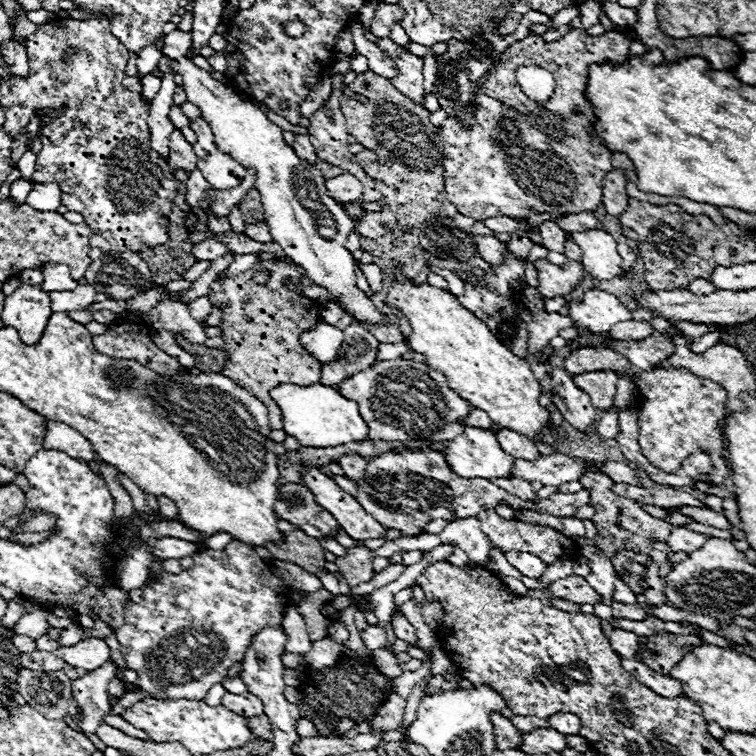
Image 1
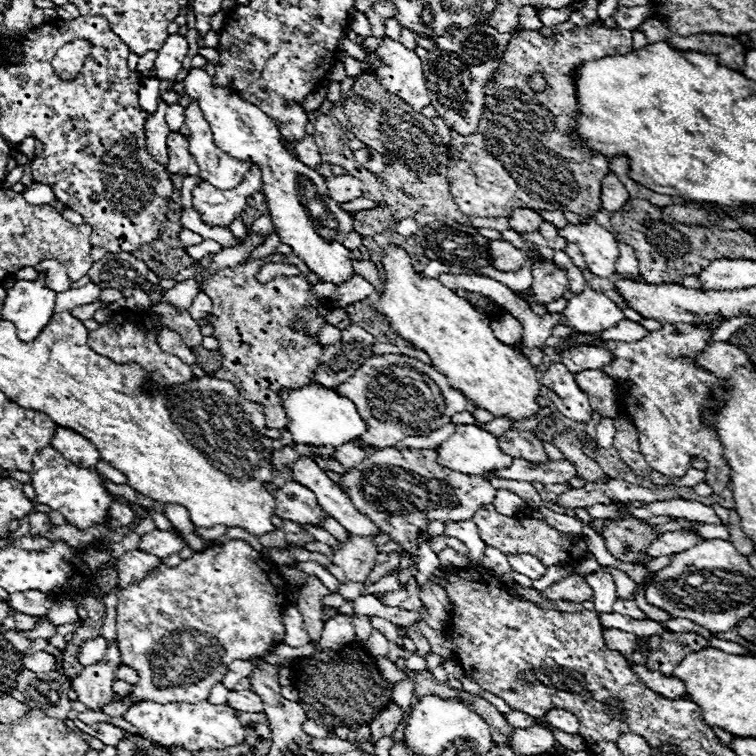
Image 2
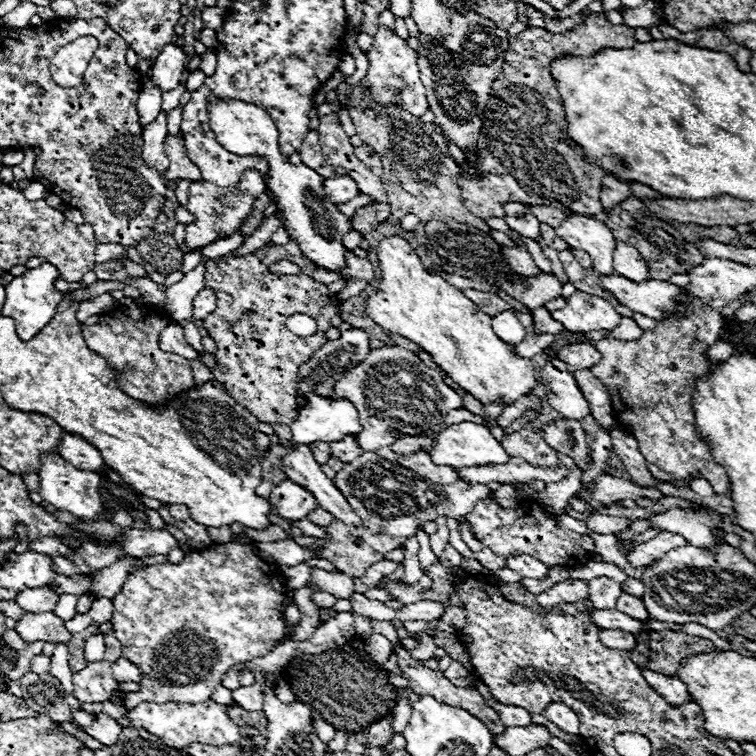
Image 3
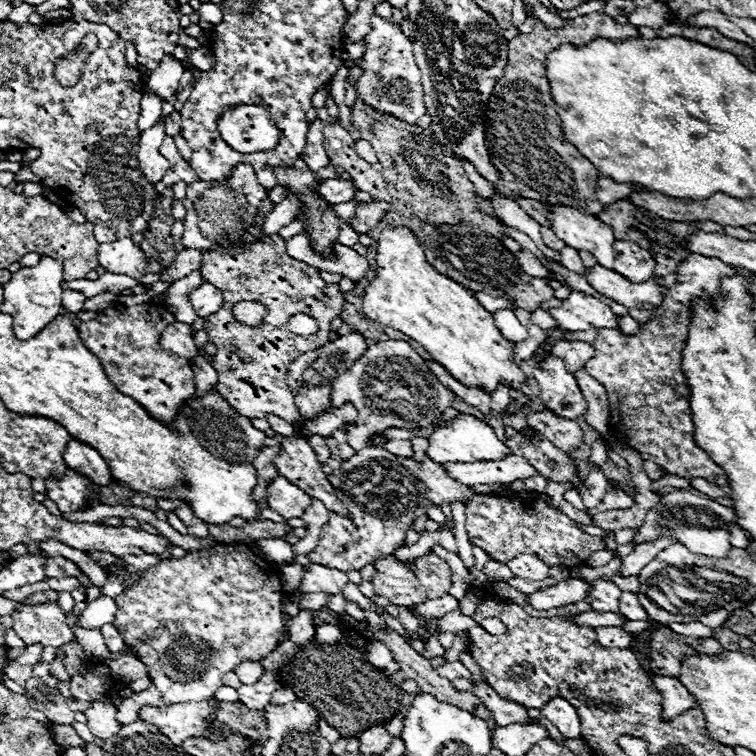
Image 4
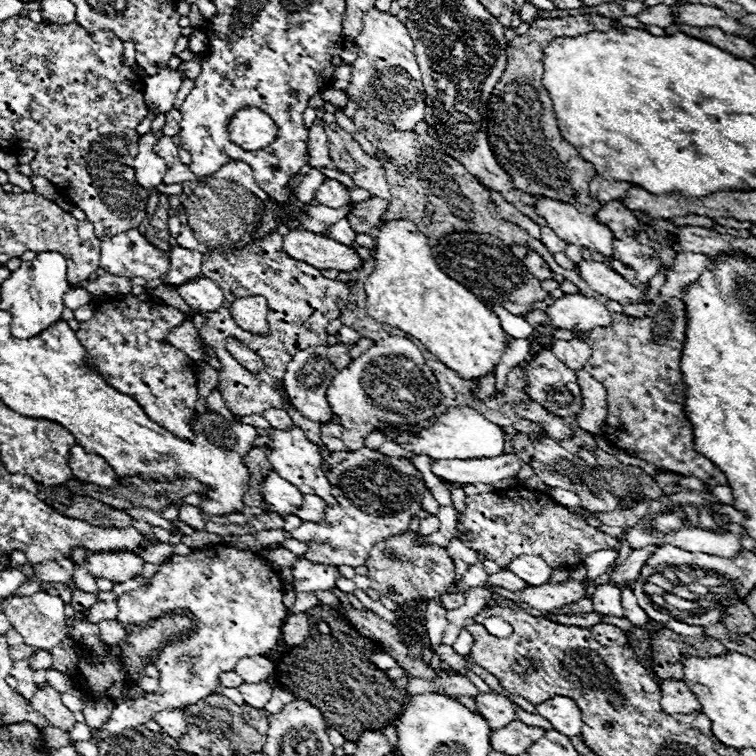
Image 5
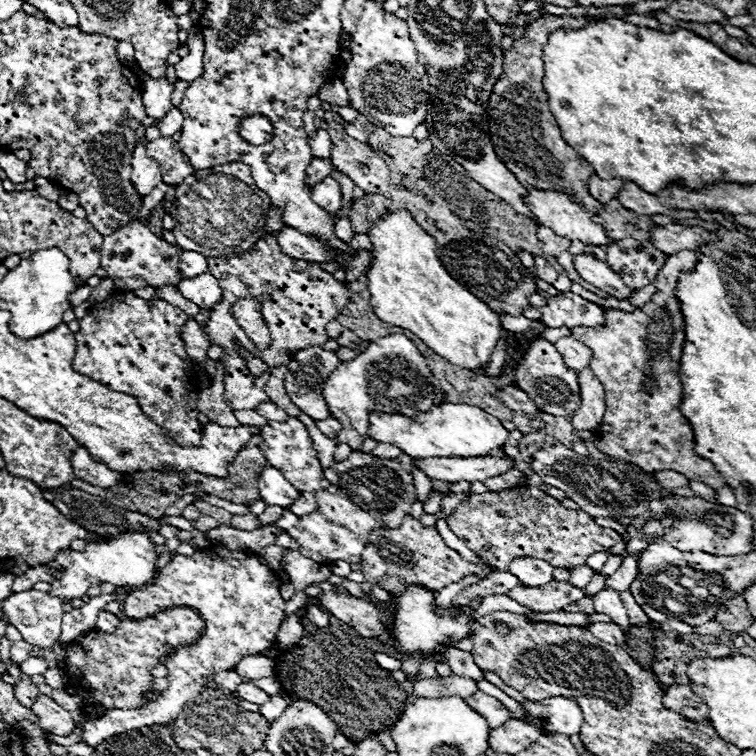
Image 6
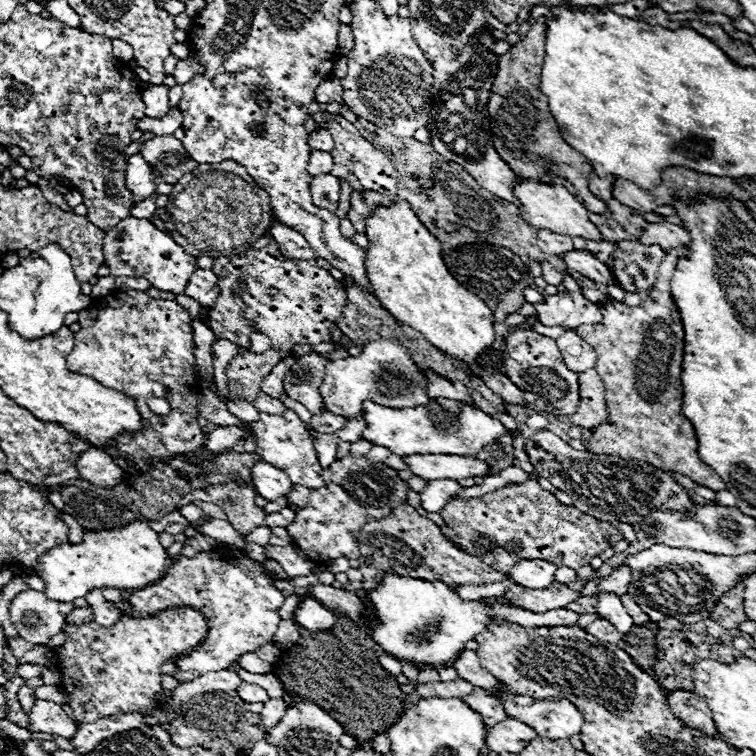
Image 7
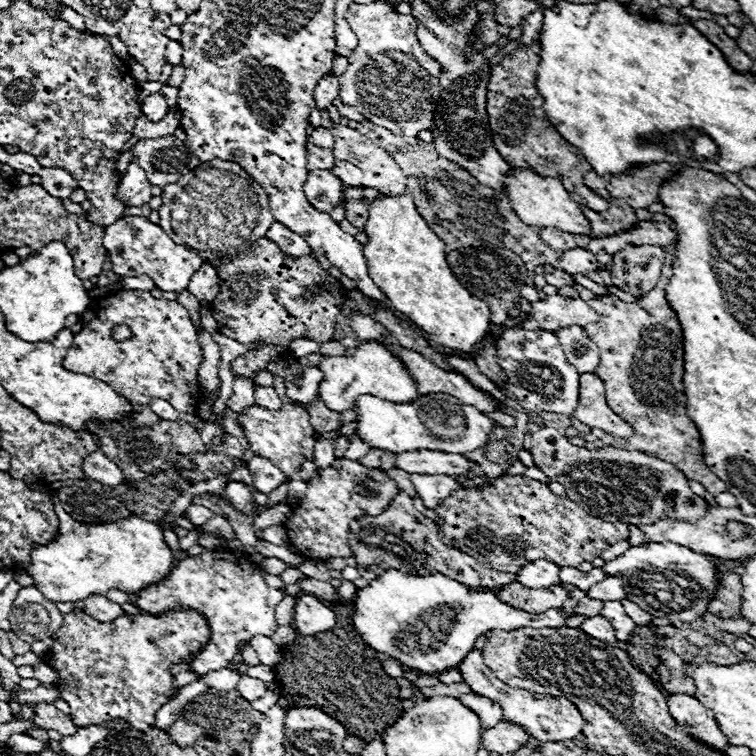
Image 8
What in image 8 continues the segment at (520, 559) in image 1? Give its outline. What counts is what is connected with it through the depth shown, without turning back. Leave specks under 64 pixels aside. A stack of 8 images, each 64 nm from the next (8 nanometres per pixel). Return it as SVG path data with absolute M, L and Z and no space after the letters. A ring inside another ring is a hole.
M532 560L516 572L516 582L528 586L528 588L550 588L556 584L562 584L558 578L558 566L550 560Z

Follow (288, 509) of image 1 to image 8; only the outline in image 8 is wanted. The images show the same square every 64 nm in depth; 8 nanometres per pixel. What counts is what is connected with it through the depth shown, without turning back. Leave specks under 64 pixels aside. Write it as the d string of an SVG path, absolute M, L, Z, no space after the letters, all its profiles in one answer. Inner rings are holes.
M254 456L248 462L248 470L254 478L254 488L262 494L272 494L278 486L288 482L286 474L278 466L274 466L270 460L260 458L260 456Z

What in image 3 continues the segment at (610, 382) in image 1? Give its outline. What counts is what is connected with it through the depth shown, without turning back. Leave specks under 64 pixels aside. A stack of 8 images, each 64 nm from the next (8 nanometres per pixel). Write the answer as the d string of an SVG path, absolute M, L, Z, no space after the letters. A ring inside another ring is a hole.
M588 368L578 370L574 376L576 376L576 382L580 384L580 390L584 392L584 398L588 398L590 414L596 418L600 426L610 428L614 424L614 410L612 410L610 392L604 386L604 382L596 378Z

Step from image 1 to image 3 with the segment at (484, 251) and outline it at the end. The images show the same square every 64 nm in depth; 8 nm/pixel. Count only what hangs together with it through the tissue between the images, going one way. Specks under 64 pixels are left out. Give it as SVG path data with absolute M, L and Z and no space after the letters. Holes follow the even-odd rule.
M502 246L502 256L506 260L506 264L524 276L534 276L538 272L538 266L534 264L532 256L524 250L524 248L516 248L516 246Z

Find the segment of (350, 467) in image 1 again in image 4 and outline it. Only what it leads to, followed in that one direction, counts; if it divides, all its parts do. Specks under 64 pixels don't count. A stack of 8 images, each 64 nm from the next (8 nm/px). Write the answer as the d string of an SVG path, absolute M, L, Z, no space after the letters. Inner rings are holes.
M336 430L332 438L326 438L326 442L330 446L330 452L336 454L336 456L340 456L342 460L350 460L356 454L356 450L348 444L344 430Z

